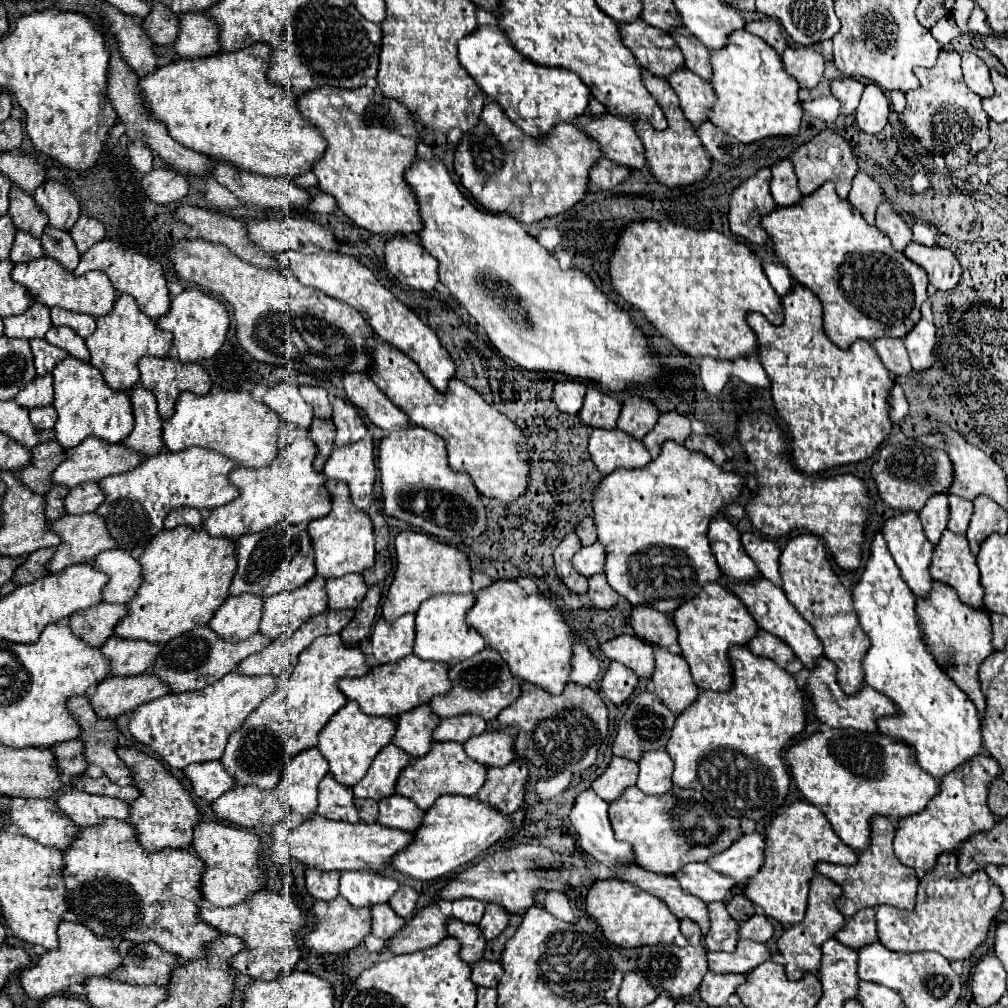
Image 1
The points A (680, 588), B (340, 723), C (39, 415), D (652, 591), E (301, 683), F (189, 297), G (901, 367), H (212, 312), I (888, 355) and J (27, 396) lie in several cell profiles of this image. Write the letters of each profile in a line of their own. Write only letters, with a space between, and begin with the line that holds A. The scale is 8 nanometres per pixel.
A D
B
C
E
F H
G I
J

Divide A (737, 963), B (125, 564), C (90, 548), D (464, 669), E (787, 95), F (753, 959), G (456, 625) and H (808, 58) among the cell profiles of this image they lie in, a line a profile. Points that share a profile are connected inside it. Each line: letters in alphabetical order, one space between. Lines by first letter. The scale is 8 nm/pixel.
A F
B
C
D
E
G
H

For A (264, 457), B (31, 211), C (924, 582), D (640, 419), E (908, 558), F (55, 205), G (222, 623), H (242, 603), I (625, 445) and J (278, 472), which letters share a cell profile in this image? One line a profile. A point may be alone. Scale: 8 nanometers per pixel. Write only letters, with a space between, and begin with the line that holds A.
A
B
C E
D
F
G H
I
J

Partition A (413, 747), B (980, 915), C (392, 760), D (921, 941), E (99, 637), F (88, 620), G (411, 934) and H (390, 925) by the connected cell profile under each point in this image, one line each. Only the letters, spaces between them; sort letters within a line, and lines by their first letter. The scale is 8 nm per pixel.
A
B D
C
E F
G
H

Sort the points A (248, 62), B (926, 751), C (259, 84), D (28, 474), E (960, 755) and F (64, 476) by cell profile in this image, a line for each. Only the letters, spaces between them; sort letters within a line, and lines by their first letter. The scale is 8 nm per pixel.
A C
B E
D
F

